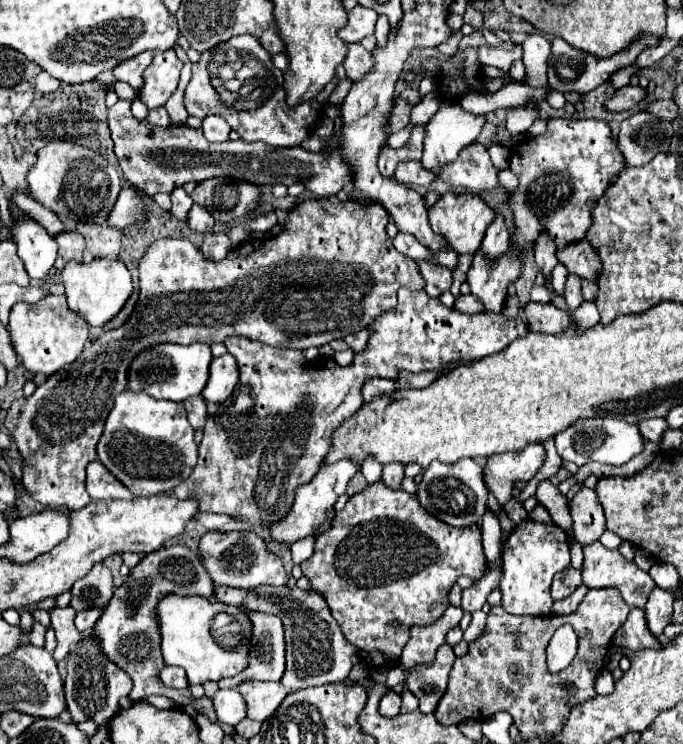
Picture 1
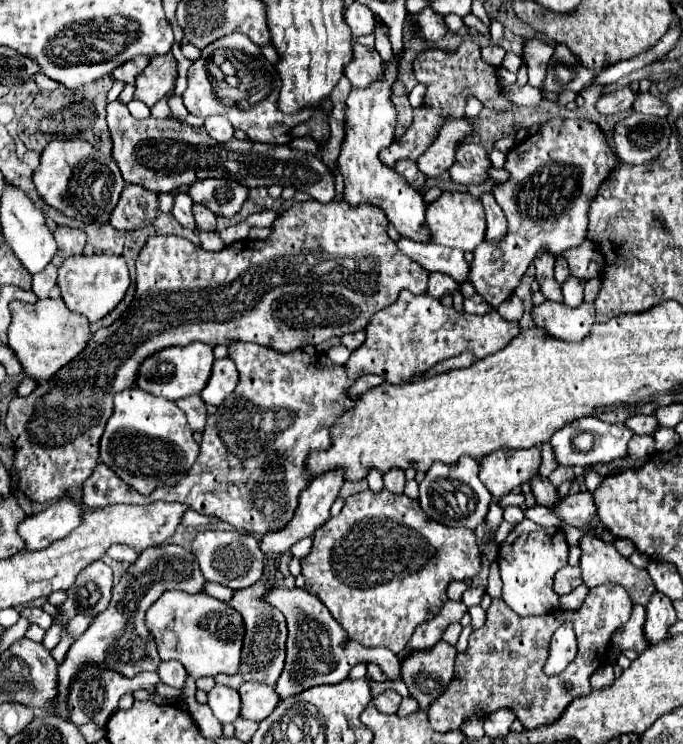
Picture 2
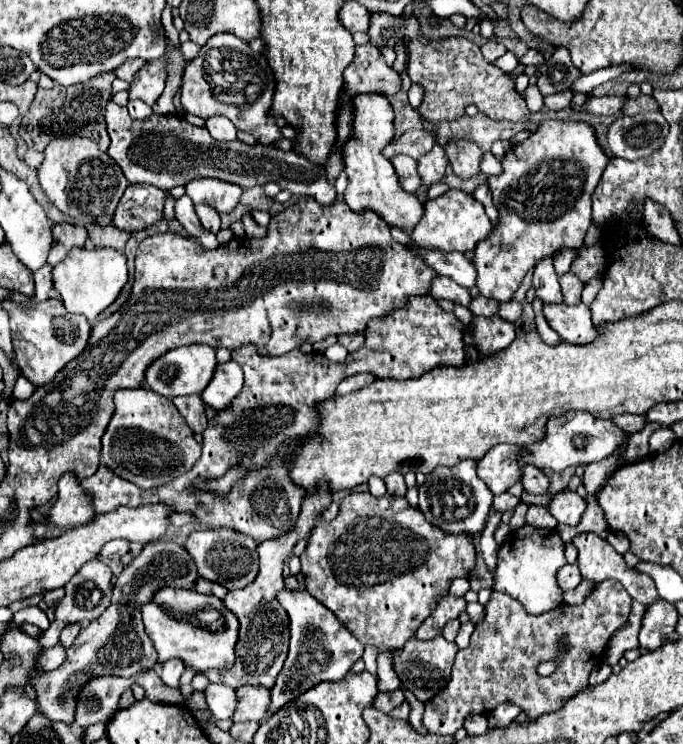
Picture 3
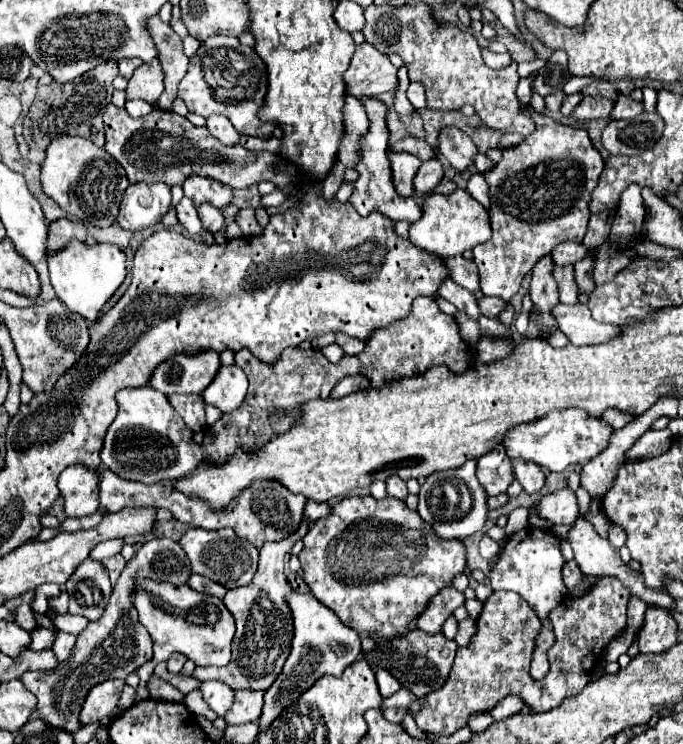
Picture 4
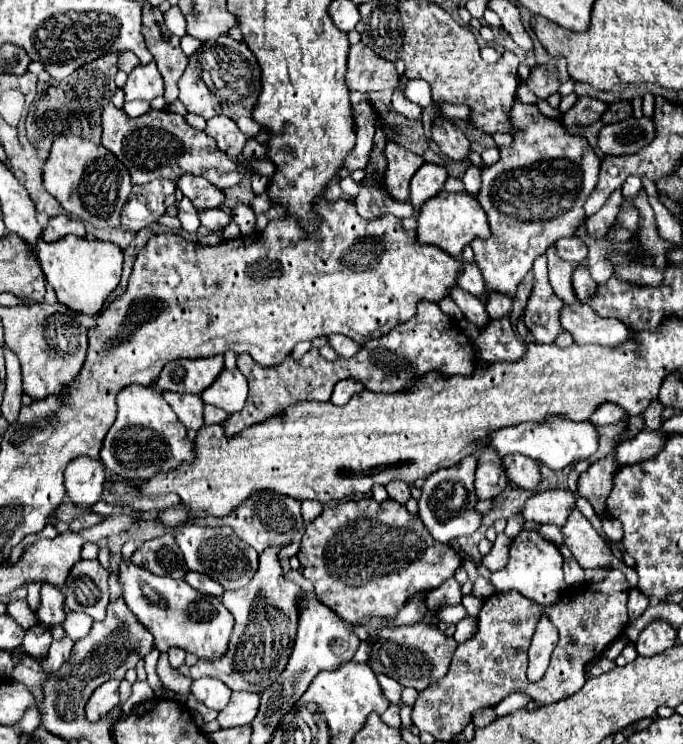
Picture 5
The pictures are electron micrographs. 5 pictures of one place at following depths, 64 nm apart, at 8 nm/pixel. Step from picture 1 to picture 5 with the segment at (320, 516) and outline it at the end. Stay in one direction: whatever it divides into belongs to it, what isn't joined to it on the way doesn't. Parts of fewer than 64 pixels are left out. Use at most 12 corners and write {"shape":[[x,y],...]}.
{"shape":[[278,554],[220,602],[228,654],[178,672],[264,692],[284,670],[304,592]]}

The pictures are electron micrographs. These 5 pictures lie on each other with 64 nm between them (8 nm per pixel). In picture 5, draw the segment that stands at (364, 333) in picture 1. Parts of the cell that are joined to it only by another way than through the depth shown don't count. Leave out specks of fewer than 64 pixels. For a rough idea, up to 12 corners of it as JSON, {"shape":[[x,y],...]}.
{"shape":[[342,334],[330,336],[332,346],[342,358],[352,358],[360,350],[358,342]]}

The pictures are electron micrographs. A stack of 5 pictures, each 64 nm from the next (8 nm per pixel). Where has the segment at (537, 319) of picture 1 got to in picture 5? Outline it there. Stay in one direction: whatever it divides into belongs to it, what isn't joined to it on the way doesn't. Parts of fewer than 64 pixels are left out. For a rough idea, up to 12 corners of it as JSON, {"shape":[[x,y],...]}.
{"shape":[[584,302],[564,306],[562,328],[576,344],[618,346],[630,334]]}

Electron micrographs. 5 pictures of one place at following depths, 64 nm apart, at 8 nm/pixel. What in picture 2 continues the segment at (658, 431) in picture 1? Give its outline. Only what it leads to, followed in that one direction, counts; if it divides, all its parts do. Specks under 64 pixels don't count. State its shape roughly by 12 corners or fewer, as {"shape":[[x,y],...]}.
{"shape":[[632,416],[626,424],[638,436],[660,428],[654,416]]}

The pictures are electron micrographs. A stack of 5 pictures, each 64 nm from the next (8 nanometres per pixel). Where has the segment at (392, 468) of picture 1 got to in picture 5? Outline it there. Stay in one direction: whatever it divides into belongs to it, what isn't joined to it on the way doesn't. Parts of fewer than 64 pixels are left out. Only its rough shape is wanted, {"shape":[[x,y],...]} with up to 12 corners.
{"shape":[[390,482],[386,486],[388,496],[406,504],[410,488],[406,482]]}

